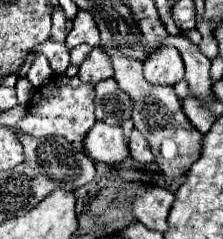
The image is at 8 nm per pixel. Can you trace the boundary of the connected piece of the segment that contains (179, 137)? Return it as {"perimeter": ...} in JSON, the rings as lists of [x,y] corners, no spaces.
{"perimeter":[[[104,46],[108,58],[114,66],[114,80],[118,82],[120,90],[132,98],[132,120],[136,130],[144,134],[144,138],[150,142],[154,160],[162,168],[162,172],[169,179],[176,179],[186,174],[186,170],[198,160],[201,154],[204,137],[184,116],[180,108],[180,98],[176,96],[172,86],[152,86],[142,74],[142,62],[136,58],[128,58],[118,54],[116,48]]]}

